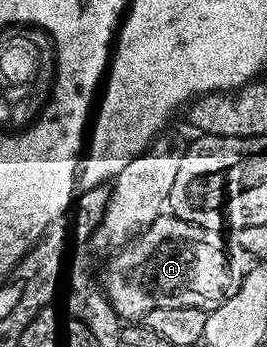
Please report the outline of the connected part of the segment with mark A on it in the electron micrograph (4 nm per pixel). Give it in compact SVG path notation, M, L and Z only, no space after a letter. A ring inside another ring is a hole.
M160 214L150 224L146 230L139 233L138 236L127 241L122 248L114 253L115 256L107 264L107 269L103 272L103 280L101 276L101 287L103 293L107 295L107 301L113 306L115 313L127 322L138 321L145 314L149 314L149 310L157 310L157 306L181 306L182 308L199 308L202 312L212 312L217 306L224 304L237 287L236 277L231 277L231 260L227 257L227 244L223 241L224 237L217 232L210 232L201 226L193 226L193 222L185 222L181 218L170 214Z

